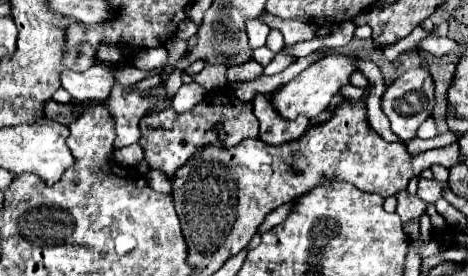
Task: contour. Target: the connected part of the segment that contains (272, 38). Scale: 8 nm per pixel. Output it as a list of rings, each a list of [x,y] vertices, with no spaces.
[[[272,30],[272,32],[268,34],[266,48],[270,48],[272,52],[280,52],[280,50],[284,48],[284,36],[282,36],[282,32],[278,32],[278,30]]]

